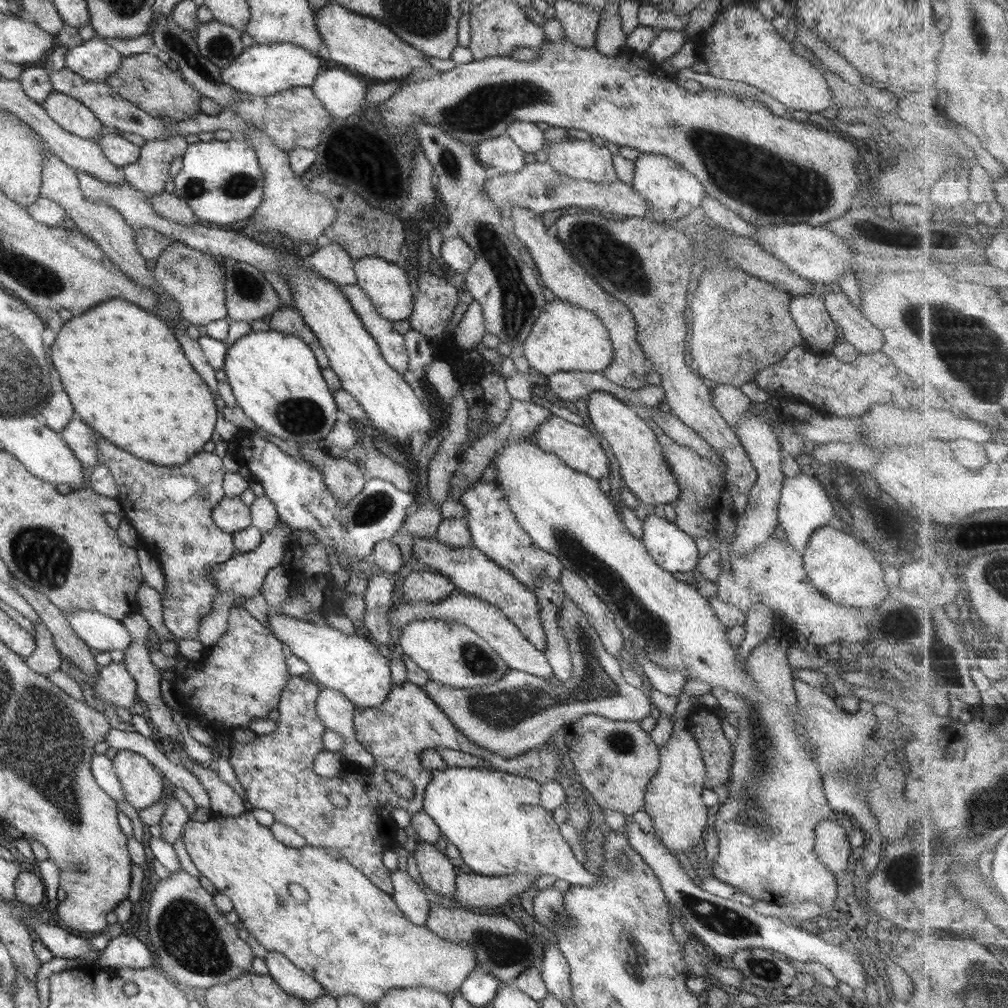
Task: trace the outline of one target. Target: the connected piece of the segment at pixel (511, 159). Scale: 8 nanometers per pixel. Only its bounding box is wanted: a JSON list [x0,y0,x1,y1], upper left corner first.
[475,134,526,174]

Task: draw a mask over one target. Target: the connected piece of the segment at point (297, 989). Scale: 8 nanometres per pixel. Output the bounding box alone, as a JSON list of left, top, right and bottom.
[264,951,327,1004]

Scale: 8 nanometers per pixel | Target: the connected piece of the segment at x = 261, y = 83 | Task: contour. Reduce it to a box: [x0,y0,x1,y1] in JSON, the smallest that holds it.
[220,43,322,97]

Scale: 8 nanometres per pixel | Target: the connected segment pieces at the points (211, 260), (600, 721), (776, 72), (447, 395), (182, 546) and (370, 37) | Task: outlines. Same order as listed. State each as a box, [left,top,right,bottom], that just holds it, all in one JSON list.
[[155,243,227,329],[564,714,660,816],[701,6,836,113],[424,360,462,406],[96,435,262,639],[315,2,430,81]]

